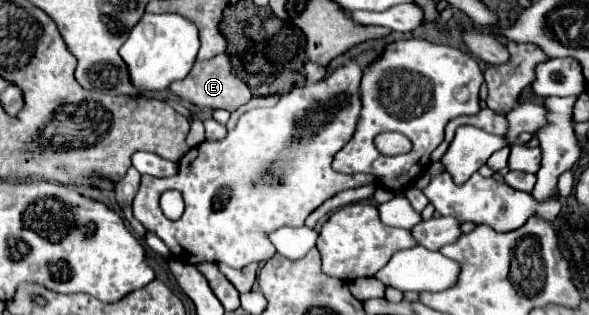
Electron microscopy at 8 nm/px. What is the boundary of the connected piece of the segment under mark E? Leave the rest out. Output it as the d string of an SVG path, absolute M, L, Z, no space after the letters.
M219 54L219 56L205 60L205 62L197 60L193 66L193 72L189 72L189 76L185 76L183 80L173 82L169 86L169 92L179 96L185 102L199 106L199 108L211 108L211 110L221 108L227 112L235 112L239 106L243 106L251 100L251 90L247 88L247 84L243 80L239 80L237 76L233 76L227 54Z

